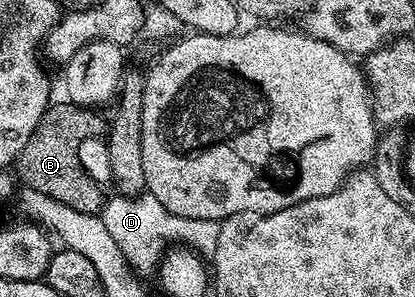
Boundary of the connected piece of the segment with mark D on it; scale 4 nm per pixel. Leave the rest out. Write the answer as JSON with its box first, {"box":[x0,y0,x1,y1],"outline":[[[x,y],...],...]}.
{"box":[100,193,221,273],"outline":[[[151,193],[138,195],[115,194],[104,201],[100,212],[105,230],[113,237],[113,242],[121,247],[121,252],[132,268],[138,273],[153,272],[162,261],[168,246],[184,246],[205,258],[214,257],[221,222],[203,218],[181,218],[167,210]]]}

